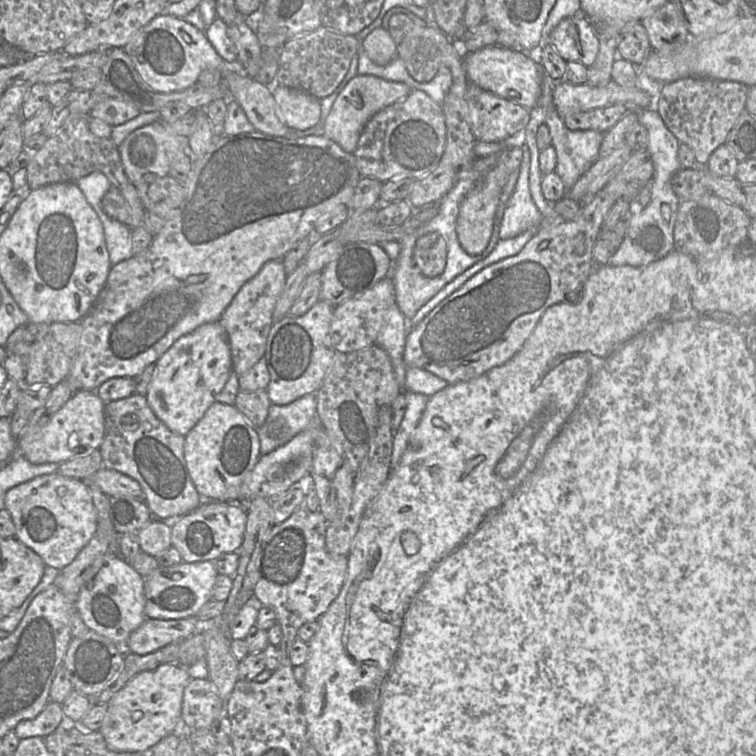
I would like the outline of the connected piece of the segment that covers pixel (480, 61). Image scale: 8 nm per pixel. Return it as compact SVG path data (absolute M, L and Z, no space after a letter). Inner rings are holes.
M493 45L467 53L463 62L468 81L528 110L533 109L541 95L542 75L545 73L538 60L538 49L540 45L527 54L521 49Z

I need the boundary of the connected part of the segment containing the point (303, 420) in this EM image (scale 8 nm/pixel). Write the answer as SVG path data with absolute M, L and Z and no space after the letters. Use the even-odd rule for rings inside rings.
M316 393L307 394L286 405L271 404L264 423L255 427L260 454L266 455L283 446L306 429L317 416Z

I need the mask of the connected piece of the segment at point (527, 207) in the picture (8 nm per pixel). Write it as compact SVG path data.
M525 144L521 149L523 158L519 177L500 225L499 238L501 240L514 238L528 229L538 229L543 218L532 199L529 189L531 154Z

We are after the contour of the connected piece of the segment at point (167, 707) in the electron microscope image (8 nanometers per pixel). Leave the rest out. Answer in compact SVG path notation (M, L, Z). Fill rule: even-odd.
M176 662L161 664L135 675L107 703L100 731L109 749L117 752L147 753L161 739L178 732L182 721L182 701L190 675Z

